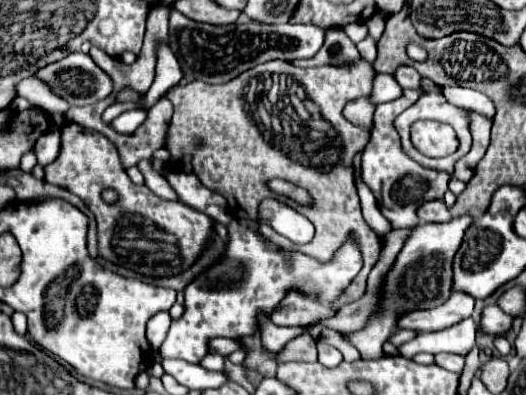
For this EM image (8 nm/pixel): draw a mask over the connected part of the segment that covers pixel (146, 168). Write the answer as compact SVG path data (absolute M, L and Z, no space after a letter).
M143 160L137 166L145 176L145 184L155 192L155 196L159 196L163 200L175 200L175 190L171 190L171 184L165 180L165 176L151 170L151 160Z

